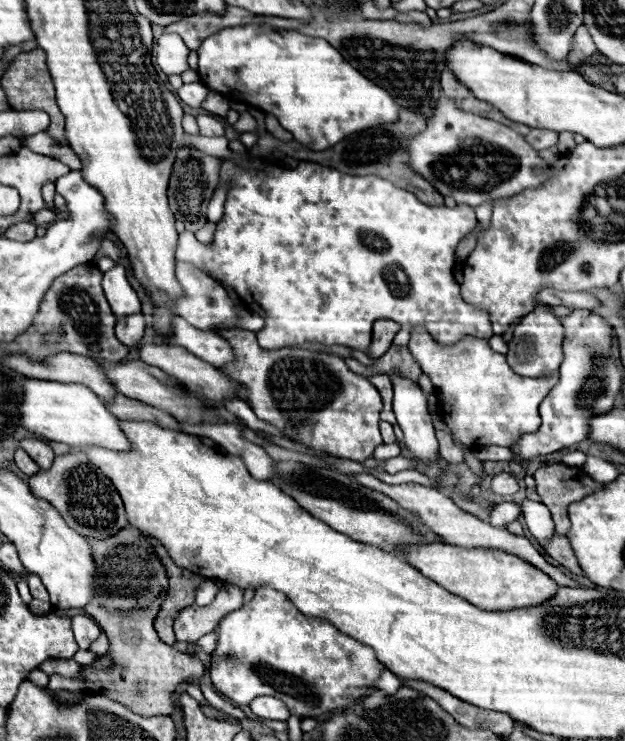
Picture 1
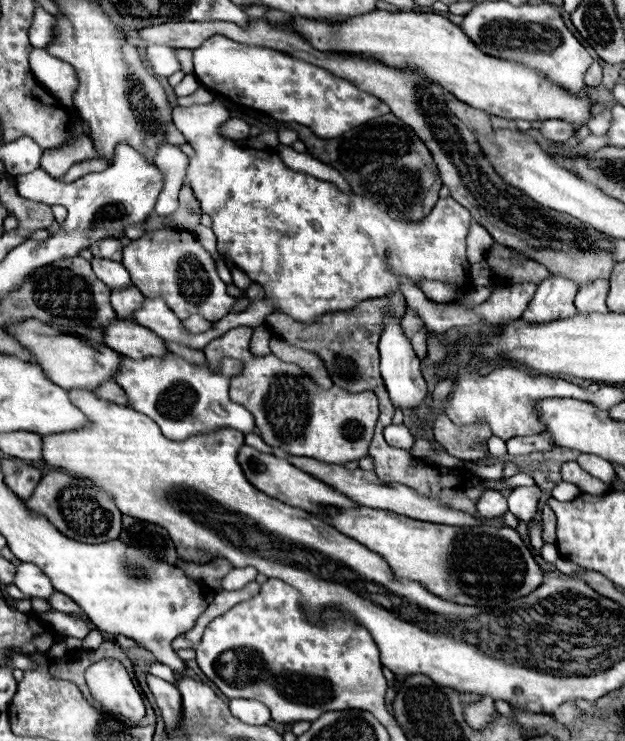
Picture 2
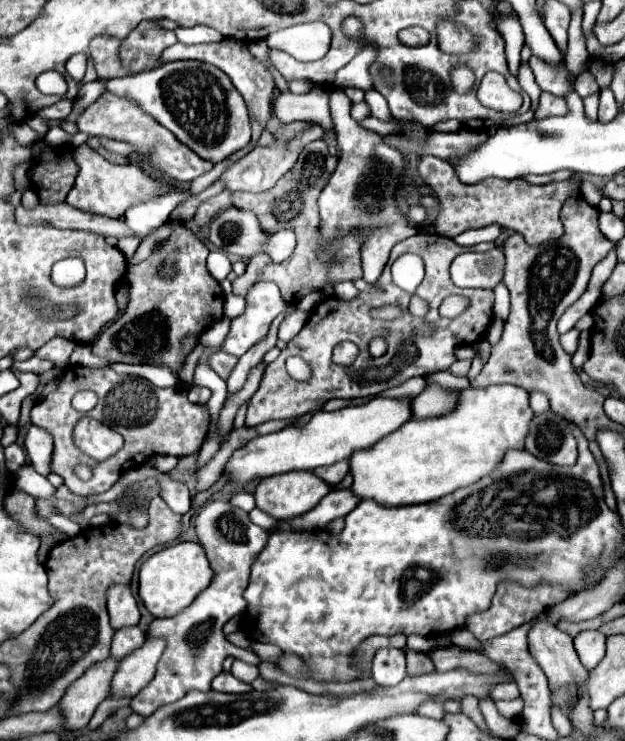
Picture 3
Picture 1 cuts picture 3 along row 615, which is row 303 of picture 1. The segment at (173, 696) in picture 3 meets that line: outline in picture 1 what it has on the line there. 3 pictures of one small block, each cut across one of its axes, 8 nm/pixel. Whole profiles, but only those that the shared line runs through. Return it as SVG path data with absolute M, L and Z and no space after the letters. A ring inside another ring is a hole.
M176 262L176 276L178 276L180 284L184 286L184 296L176 302L174 310L194 328L214 330L216 326L222 326L222 328L242 328L242 330L250 330L250 332L258 332L264 328L264 320L260 316L256 316L256 314L248 312L244 306L236 304L222 284L208 278L196 266L186 264L186 262Z

